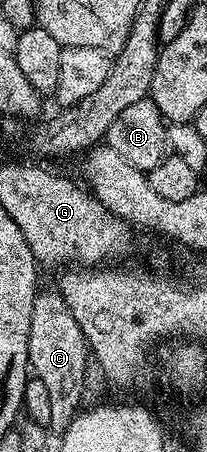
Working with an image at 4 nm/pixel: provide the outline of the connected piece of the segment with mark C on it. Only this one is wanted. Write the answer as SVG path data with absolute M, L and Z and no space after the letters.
M56 291L36 293L29 324L27 360L34 377L44 383L48 390L48 403L51 407L48 431L52 435L60 436L80 411L87 360L89 364L89 349L77 320Z

